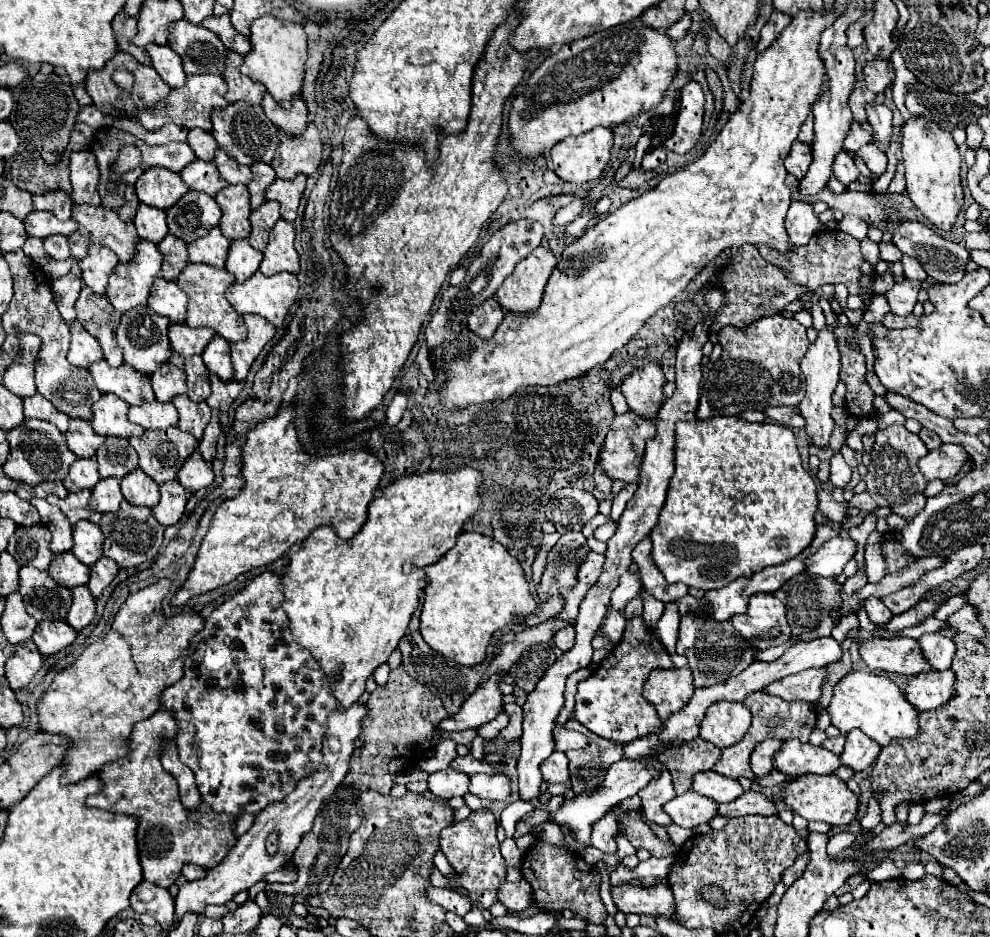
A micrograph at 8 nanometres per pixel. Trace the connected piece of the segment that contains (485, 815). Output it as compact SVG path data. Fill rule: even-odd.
M482 808L472 812L466 820L460 820L440 832L440 850L450 860L454 870L460 874L458 878L448 880L448 884L464 886L470 892L470 900L478 900L484 908L490 908L494 902L498 902L496 892L506 876L506 862L500 854L496 828L498 828L498 822L492 810Z

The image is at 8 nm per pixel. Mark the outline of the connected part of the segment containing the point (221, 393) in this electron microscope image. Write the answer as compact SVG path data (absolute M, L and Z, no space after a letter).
M210 374L210 384L212 384L212 394L208 396L208 406L210 408L216 408L220 410L222 414L222 424L226 426L226 420L228 420L228 408L230 404L236 400L236 396L240 394L242 390L242 382L236 382L236 380L228 380L228 382L222 382L216 374Z

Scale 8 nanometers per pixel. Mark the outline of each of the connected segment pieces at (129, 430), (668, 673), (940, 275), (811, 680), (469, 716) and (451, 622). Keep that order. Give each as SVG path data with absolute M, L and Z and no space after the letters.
M102 394L102 398L92 404L94 420L90 424L100 436L118 436L118 438L142 436L144 428L128 420L128 408L130 404L120 400L118 396Z
M688 666L674 670L660 670L648 676L644 686L644 698L656 706L656 712L662 720L668 720L672 712L678 712L688 704L694 692L692 670Z
M910 220L910 222L902 222L894 234L892 234L892 244L898 246L898 250L902 254L908 254L912 258L916 258L920 262L920 266L926 270L926 274L936 280L936 282L942 282L942 284L956 284L964 278L966 274L966 264L970 260L970 254L964 246L956 244L956 242L950 242L946 240L944 236L936 234L928 224L924 222L916 222L916 220Z
M810 668L792 676L786 676L782 680L776 680L768 684L764 690L768 694L780 696L782 700L806 700L806 702L818 702L822 696L822 684L828 676L828 668Z
M504 672L500 676L492 676L488 684L482 684L460 708L460 712L444 722L440 722L442 730L466 730L466 728L478 728L484 722L492 720L496 714L504 710L502 692L498 688L500 682L504 682Z
M462 532L454 548L448 550L436 564L426 566L424 572L430 584L424 588L426 598L420 616L420 634L432 650L462 666L476 666L486 660L486 646L490 644L494 632L512 624L516 616L528 616L536 610L536 600L528 590L520 562L494 538L476 532Z

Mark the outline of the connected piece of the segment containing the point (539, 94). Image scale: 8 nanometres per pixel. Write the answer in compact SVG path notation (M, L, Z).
M630 22L574 40L552 52L514 98L508 126L514 148L524 156L548 154L566 136L580 136L596 126L614 128L660 104L676 74L678 58L664 32Z

